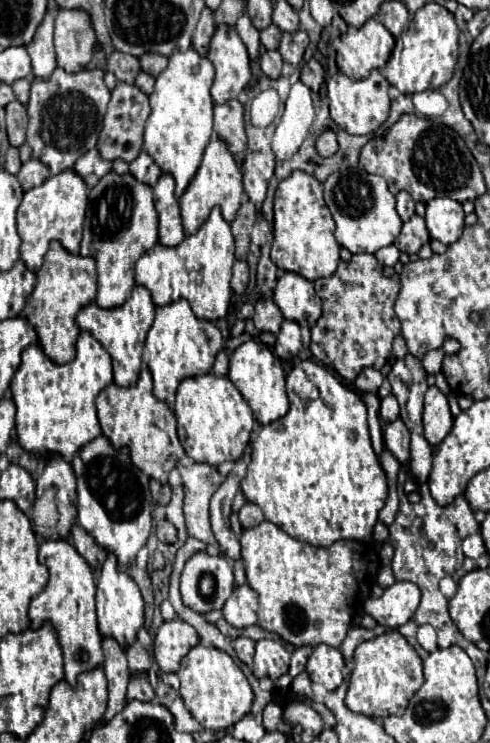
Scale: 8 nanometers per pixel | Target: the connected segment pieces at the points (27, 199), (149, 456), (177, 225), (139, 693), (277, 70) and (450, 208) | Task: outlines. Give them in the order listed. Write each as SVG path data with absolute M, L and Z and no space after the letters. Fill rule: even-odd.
M71 169L49 177L43 185L27 191L17 209L17 231L21 237L21 261L33 273L39 271L43 257L47 253L47 245L51 241L59 241L69 253L79 253L81 229L87 209L87 185L83 179Z
M147 367L141 369L135 387L119 387L111 383L107 389L103 389L97 397L97 417L103 435L109 437L109 443L115 449L127 447L131 463L137 469L141 469L149 479L155 479L161 485L167 483L169 471L179 463L185 451L177 437L177 421L173 409L167 403L155 399L153 379Z
M163 175L153 187L153 201L159 215L159 241L161 245L177 245L177 241L185 239L179 203L173 195L175 181L171 175Z
M133 675L131 681L129 681L129 687L127 687L127 701L153 701L155 699L155 691L153 687L149 685L147 677L145 675Z
M263 51L263 53L259 55L259 63L261 63L263 73L265 73L269 79L277 79L277 77L281 75L283 61L281 61L279 51Z
M435 197L427 203L427 229L431 239L437 239L445 245L455 243L461 237L463 231L463 207L459 201L453 201L449 197Z

